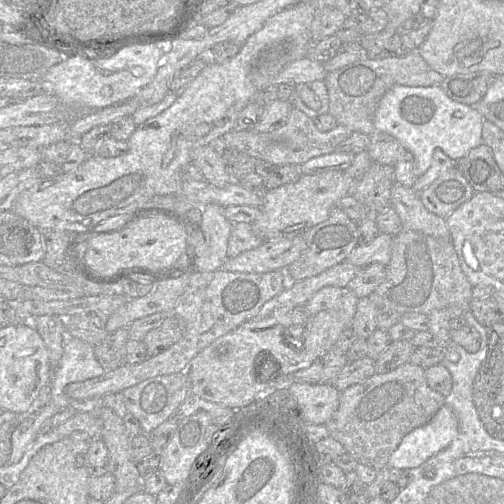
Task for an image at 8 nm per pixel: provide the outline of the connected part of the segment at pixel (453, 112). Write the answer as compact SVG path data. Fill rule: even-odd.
M395 85L378 103L373 122L377 132L395 137L413 154L417 174L421 176L431 165L436 149L441 149L456 162L471 149L480 146L483 143L484 120L475 106L452 100L440 85L429 87Z

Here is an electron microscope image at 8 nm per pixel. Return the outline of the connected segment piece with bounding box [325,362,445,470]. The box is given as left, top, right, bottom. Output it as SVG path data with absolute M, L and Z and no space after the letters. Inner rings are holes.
M408 362L388 373L376 373L341 392L339 407L325 425L329 436L340 442L358 463L380 470L402 438L429 422L445 404L444 400L442 394L428 386L425 369Z

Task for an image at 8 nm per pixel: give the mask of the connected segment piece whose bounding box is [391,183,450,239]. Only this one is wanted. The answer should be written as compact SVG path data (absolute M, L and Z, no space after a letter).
M396 183L391 191L391 207L401 219L404 229L441 239L450 239L445 218L429 211L412 187Z

